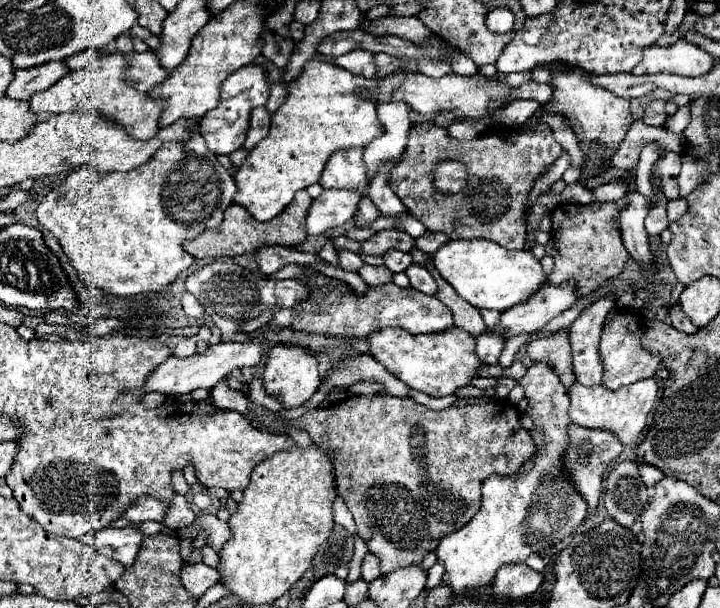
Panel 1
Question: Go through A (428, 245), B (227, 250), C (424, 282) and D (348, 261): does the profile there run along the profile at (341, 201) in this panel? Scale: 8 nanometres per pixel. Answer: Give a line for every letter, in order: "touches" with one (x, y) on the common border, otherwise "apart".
A: apart
B: touches (305, 218)
C: apart
D: apart

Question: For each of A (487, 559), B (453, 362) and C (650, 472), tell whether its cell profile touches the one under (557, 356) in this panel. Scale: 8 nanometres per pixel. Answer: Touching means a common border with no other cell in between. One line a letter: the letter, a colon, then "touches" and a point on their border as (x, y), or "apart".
A: touches (555, 371)
B: apart
C: apart

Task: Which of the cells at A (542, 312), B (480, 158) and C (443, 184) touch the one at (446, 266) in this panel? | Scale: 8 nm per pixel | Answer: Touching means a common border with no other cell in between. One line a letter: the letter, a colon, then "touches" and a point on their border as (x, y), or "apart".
A: touches (525, 300)
B: touches (489, 241)
C: apart

